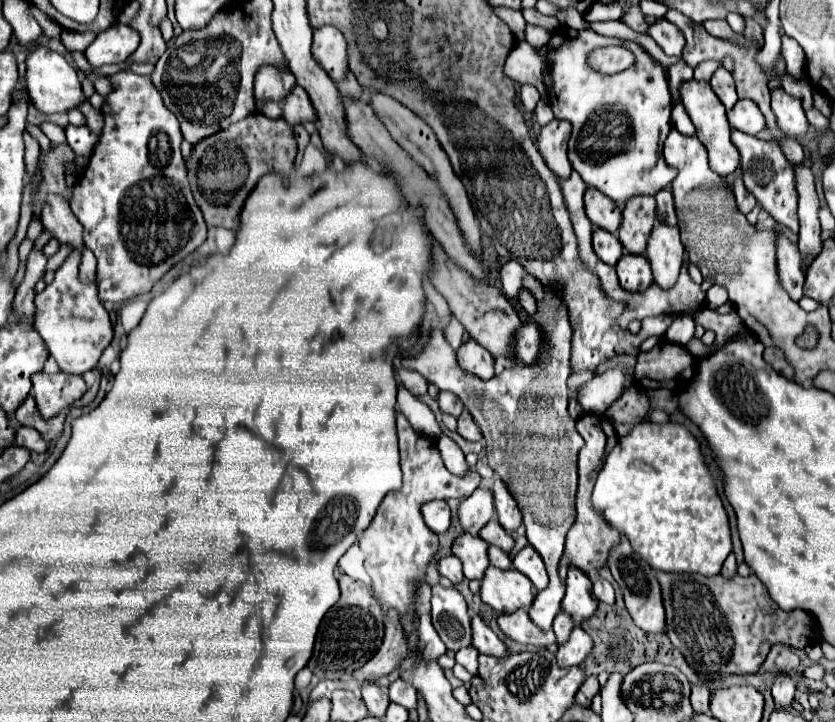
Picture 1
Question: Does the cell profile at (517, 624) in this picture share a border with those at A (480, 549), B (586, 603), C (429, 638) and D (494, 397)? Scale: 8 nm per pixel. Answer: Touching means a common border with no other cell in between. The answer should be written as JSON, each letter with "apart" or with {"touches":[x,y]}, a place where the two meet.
{"A":"apart","B":"apart","C":"apart","D":{"touches":[536,623]}}

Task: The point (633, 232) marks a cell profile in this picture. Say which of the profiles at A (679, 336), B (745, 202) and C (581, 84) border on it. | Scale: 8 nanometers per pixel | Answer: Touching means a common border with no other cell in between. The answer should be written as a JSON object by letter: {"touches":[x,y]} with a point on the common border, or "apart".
{"A":"apart","B":"apart","C":{"touches":[639,195]}}

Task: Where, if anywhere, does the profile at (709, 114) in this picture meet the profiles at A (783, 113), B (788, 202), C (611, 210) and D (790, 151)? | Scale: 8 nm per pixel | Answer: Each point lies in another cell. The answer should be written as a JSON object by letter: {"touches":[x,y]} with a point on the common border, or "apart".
{"A":"apart","B":{"touches":[736,147]},"C":"apart","D":"apart"}

